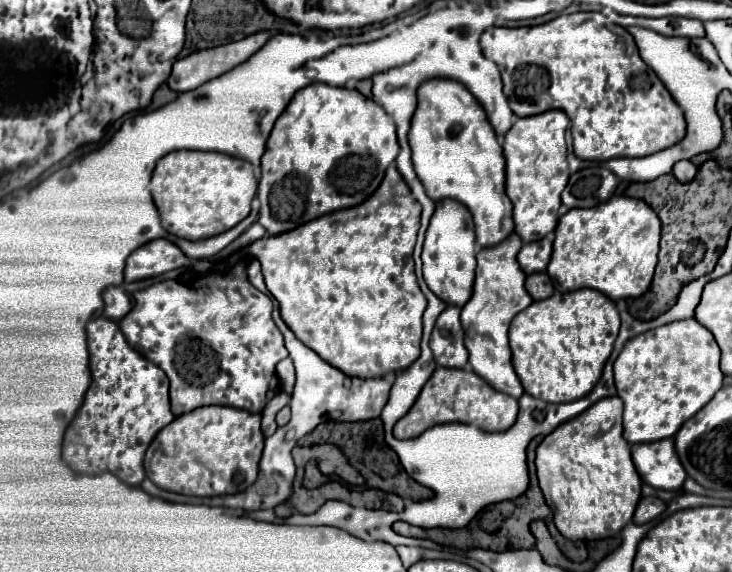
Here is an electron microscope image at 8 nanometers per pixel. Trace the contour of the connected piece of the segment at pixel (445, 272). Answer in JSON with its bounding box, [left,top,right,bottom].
[421,200,477,306]

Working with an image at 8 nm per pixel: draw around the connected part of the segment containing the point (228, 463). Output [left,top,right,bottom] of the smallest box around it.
[145,406,263,496]

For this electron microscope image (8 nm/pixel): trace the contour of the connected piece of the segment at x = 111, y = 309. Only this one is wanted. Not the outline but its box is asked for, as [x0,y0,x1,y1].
[103,286,133,322]

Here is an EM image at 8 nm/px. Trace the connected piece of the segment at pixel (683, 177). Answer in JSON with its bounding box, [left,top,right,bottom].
[673,160,697,182]

